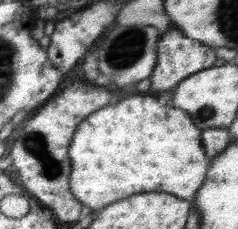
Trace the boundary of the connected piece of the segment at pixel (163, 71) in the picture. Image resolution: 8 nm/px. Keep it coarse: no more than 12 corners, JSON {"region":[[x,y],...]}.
{"region":[[163,33],[151,92],[179,87],[187,76],[214,66],[214,52]]}

